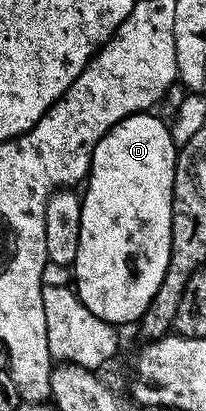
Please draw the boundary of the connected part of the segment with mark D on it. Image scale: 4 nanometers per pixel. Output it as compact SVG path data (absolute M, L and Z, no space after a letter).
M143 112L133 114L120 120L96 144L94 155L90 161L90 172L85 179L86 194L81 195L82 211L80 212L80 238L76 258L72 265L72 282L76 287L78 299L101 322L118 324L117 322L137 323L142 313L152 304L152 296L156 296L156 288L160 288L160 280L164 280L164 272L170 263L170 245L172 244L172 180L174 179L174 162L178 159L178 150L169 125L166 126L157 118L157 113Z

